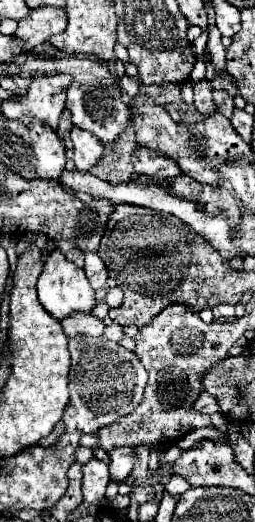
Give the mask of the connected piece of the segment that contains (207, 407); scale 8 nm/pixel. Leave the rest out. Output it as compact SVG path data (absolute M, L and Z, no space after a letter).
M203 392L199 398L197 398L197 404L195 408L199 412L205 412L205 414L219 414L221 408L219 408L219 400L215 396L209 396L207 392Z

